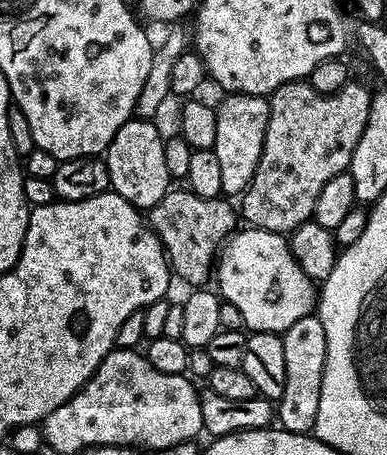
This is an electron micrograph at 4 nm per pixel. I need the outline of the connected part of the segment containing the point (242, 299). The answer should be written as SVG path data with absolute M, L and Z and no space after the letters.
M257 227L238 230L229 236L219 252L215 264L215 284L224 302L235 305L243 313L243 321L250 332L271 331L283 333L303 317L314 314L315 304L319 298L314 280L295 261L290 240L284 234L275 231L261 231Z

